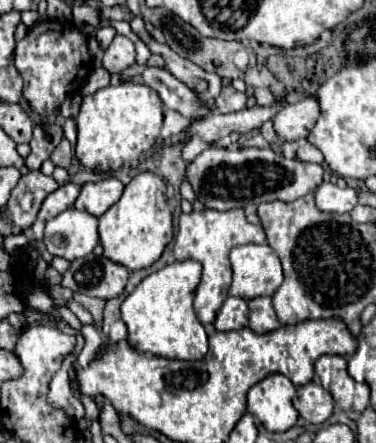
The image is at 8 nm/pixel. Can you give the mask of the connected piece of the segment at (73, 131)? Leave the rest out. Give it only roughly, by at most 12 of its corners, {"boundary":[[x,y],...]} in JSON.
{"boundary":[[73,118],[63,124],[64,137],[74,148],[77,142],[77,127]]}

